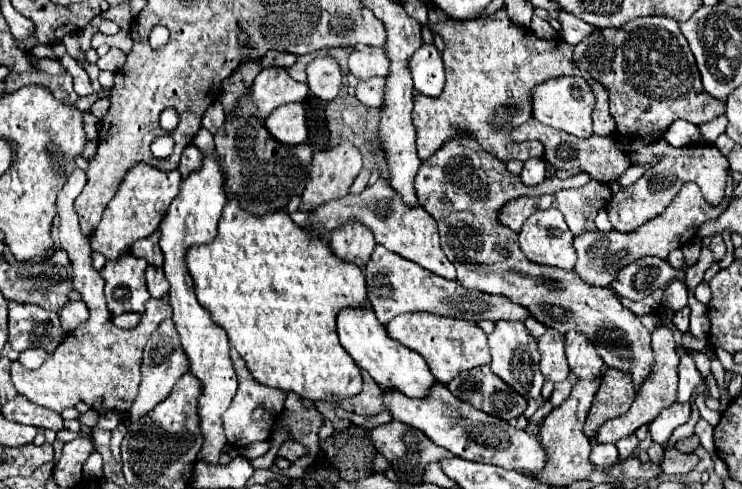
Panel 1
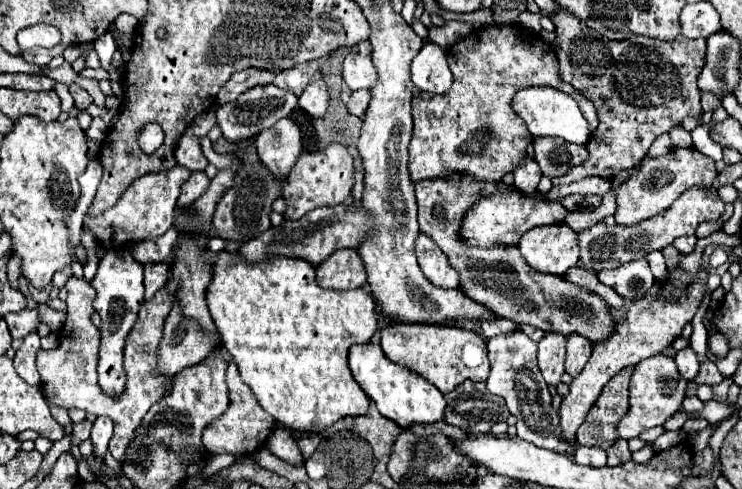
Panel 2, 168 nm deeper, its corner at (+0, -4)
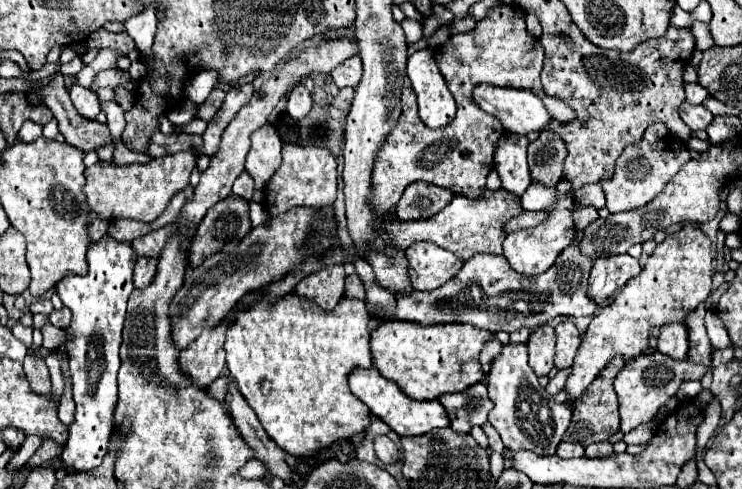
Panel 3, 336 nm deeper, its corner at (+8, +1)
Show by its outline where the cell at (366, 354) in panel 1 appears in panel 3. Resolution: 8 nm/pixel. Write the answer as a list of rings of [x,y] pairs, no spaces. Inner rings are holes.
[[[371,365],[369,369],[355,367],[351,371],[351,375],[349,375],[349,387],[351,387],[351,393],[357,399],[361,399],[375,417],[379,417],[381,421],[385,421],[399,435],[411,437],[411,435],[421,435],[421,433],[427,433],[431,429],[447,427],[449,425],[449,417],[447,417],[443,405],[439,403],[439,399],[431,399],[431,401],[409,399],[399,389],[399,385],[395,385],[395,381],[389,381],[381,373],[377,373],[375,365]]]

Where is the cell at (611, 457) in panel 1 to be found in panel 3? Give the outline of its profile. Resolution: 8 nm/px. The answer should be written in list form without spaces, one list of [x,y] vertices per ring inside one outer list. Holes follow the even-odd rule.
[[[561,443],[557,447],[557,457],[571,459],[571,457],[585,457],[585,449],[579,443]]]

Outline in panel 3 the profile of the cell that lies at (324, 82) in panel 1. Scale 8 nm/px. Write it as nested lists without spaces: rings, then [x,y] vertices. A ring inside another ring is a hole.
[[[297,85],[297,87],[289,93],[287,113],[289,113],[293,119],[301,119],[301,117],[305,117],[305,115],[311,111],[311,105],[313,105],[311,93],[309,93],[303,85]]]

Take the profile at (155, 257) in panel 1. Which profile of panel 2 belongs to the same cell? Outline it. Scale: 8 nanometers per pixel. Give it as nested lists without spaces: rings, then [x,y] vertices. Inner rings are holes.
[[[171,226],[167,230],[167,234],[159,236],[159,238],[151,238],[151,240],[143,240],[141,244],[135,246],[133,250],[133,258],[141,264],[153,264],[153,262],[165,262],[167,256],[173,250],[173,244],[177,242],[177,228]]]

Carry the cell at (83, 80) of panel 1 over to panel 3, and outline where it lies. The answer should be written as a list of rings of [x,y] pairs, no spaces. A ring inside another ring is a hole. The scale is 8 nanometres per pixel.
[[[73,85],[71,87],[71,101],[73,101],[77,113],[83,115],[83,117],[87,117],[87,119],[95,119],[97,113],[101,111],[97,93],[91,91],[91,89],[85,89],[81,85]]]

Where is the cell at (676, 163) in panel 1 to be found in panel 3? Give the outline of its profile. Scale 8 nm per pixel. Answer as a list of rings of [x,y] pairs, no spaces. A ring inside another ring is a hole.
[[[665,137],[657,141],[655,145],[649,145],[645,139],[641,139],[635,145],[629,145],[615,163],[615,173],[611,179],[599,181],[603,187],[603,193],[607,197],[607,209],[609,213],[621,213],[631,211],[647,205],[653,201],[655,195],[659,195],[665,185],[677,175],[677,171],[691,159],[691,153],[687,145],[675,137]]]

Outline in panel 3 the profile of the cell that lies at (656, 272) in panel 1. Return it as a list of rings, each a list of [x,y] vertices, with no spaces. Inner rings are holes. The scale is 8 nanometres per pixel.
[[[611,255],[593,263],[589,277],[589,297],[603,303],[609,295],[623,289],[627,279],[635,277],[641,265],[631,255]]]

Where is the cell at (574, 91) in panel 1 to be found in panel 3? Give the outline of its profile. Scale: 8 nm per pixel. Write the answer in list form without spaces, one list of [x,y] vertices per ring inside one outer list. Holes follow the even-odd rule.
[[[479,85],[473,99],[481,109],[495,115],[511,133],[539,133],[553,121],[539,95],[531,89]]]

